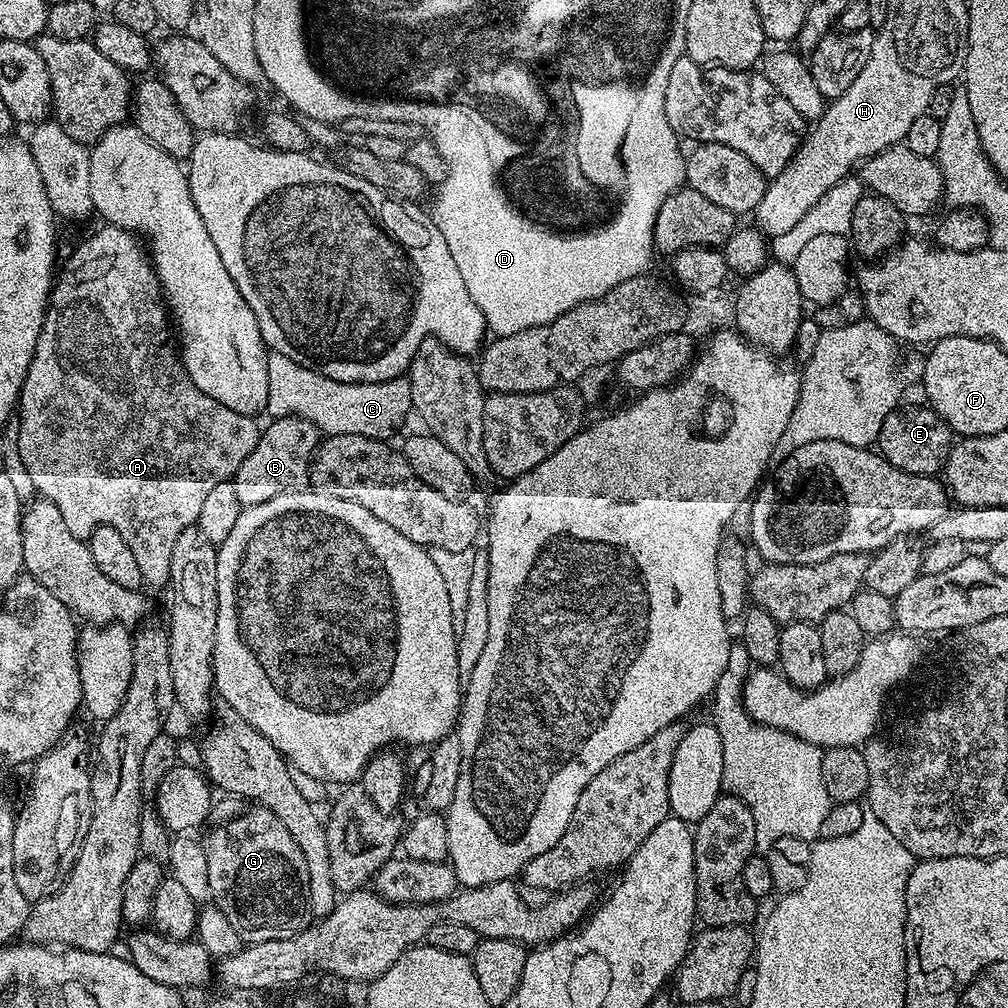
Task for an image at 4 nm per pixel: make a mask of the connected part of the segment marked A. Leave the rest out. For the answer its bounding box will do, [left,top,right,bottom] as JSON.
[18,226,262,589]

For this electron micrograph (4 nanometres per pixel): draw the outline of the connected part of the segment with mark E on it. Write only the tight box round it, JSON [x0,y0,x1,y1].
[878,404,954,476]

